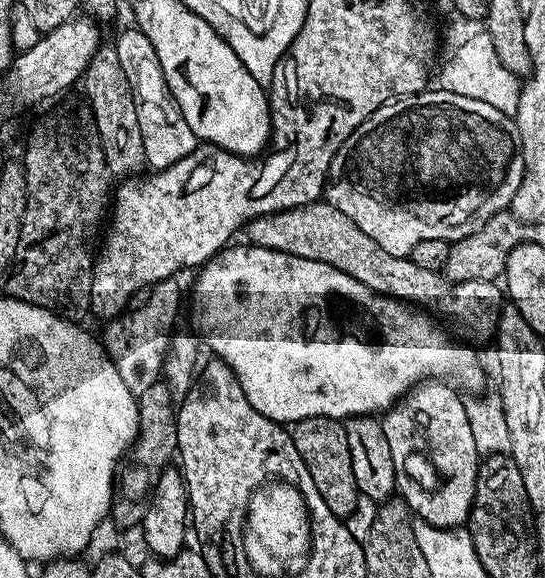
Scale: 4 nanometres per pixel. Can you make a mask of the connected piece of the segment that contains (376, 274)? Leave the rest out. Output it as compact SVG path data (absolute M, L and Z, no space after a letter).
M318 200L299 208L253 218L245 223L244 234L244 241L250 246L271 248L275 252L299 256L303 260L319 260L323 264L331 264L331 268L347 272L347 276L359 280L359 284L367 284L367 288L376 294L385 294L425 312L432 311L434 315L442 314L457 322L463 333L470 334L481 342L488 338L489 342L497 333L497 321L503 305L503 290L497 282L467 280L452 283L440 273L419 268L409 257L391 256L391 252L383 252L383 248L379 248L379 244L375 244L367 232L347 220L347 216L343 216L343 212L339 212L339 208L330 202Z

